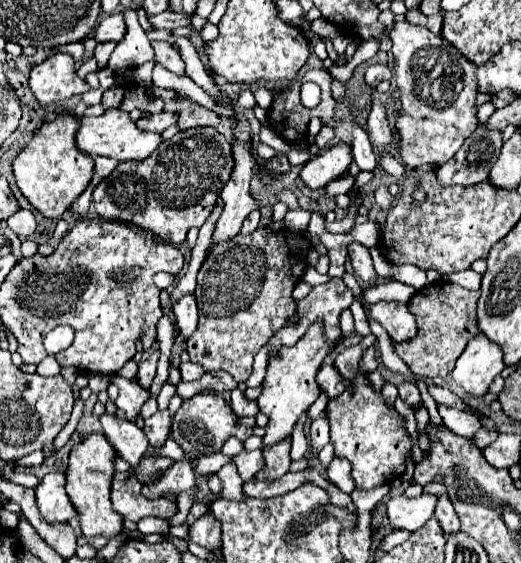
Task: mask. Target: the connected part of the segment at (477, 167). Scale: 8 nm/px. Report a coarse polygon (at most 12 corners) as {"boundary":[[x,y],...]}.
{"boundary":[[478,124],[436,172],[442,186],[488,178],[502,130]]}

